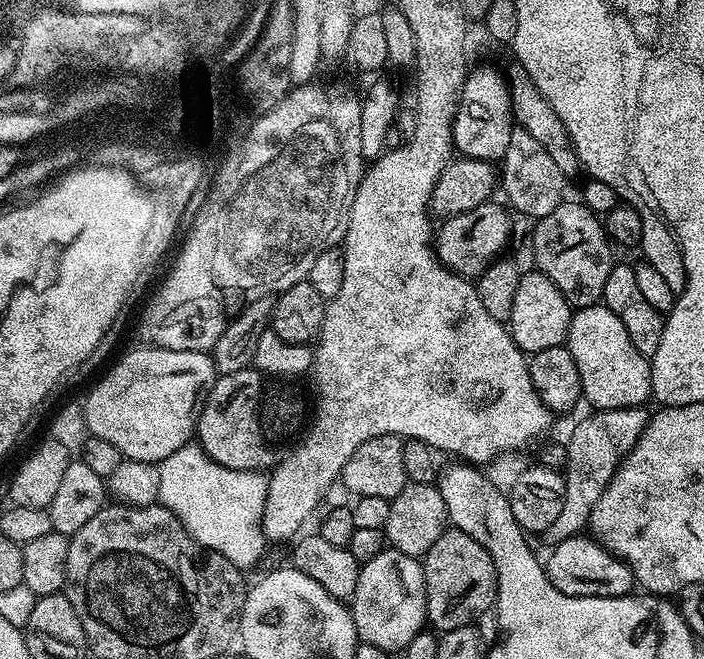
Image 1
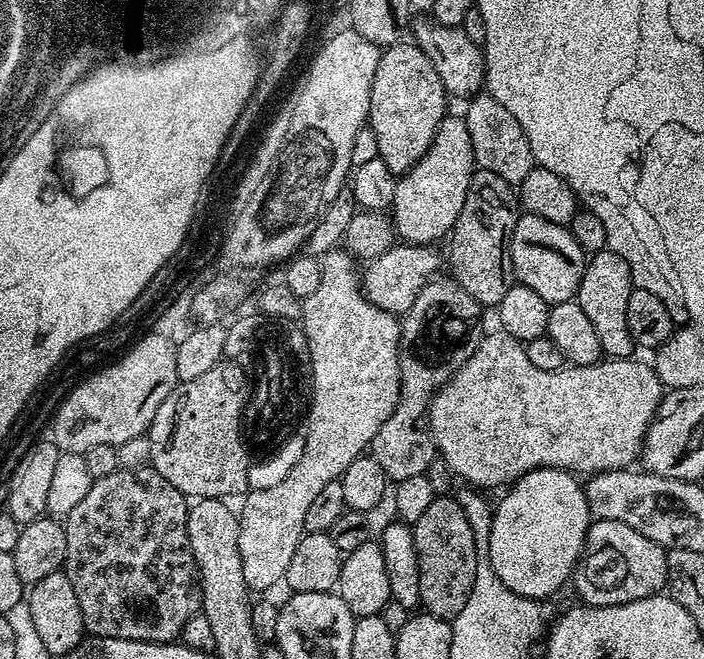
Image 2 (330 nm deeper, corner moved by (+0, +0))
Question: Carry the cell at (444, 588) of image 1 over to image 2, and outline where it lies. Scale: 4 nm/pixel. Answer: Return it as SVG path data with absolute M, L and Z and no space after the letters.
M437 495L411 530L418 554L418 590L423 611L451 622L466 605L475 578L474 535L463 507L451 495Z

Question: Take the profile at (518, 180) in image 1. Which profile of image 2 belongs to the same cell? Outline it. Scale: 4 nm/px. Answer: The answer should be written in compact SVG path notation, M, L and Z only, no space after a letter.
M477 94L471 97L468 113L463 113L466 130L470 130L470 146L474 150L477 169L485 168L498 178L502 178L509 186L518 186L530 174L534 161L530 154L530 142L526 142L526 134L522 134L522 126L514 119L514 114L502 106L494 97Z

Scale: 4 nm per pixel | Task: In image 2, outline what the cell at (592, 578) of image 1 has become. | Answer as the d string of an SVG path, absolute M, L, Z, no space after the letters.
M593 519L576 564L574 584L575 580L576 592L589 608L638 602L657 595L667 585L667 551L622 522Z

